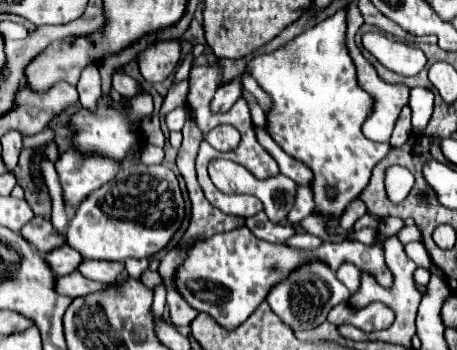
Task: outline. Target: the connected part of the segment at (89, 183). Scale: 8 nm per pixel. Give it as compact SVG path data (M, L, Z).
M72 148L64 152L62 158L56 162L56 172L60 176L60 184L64 190L62 198L66 210L74 212L90 192L110 182L116 176L118 168L120 166L112 164L112 160L80 156Z

